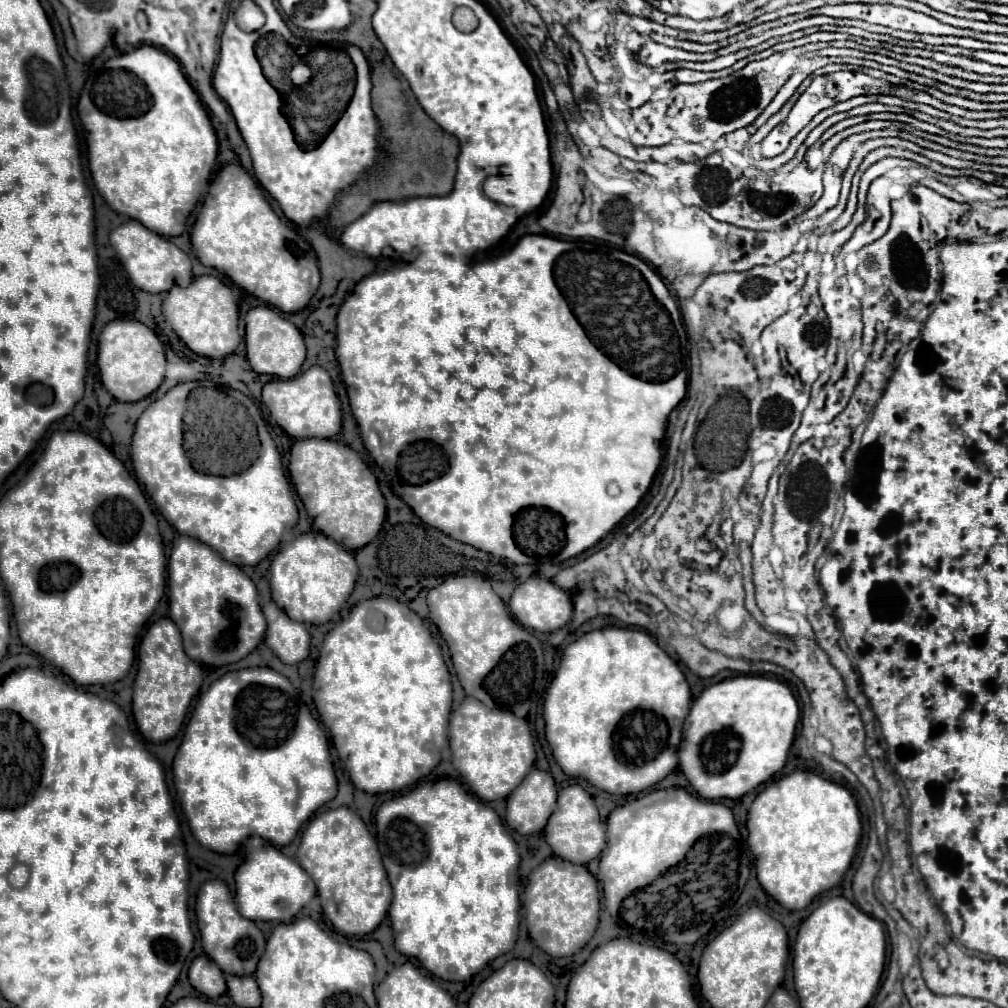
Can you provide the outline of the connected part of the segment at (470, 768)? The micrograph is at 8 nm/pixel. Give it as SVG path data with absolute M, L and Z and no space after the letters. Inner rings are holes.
M466 698L452 712L450 750L454 768L484 802L506 798L524 780L536 760L528 722L524 718L516 718L512 712L494 712L474 698Z

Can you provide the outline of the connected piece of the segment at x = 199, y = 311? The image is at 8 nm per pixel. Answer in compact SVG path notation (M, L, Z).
M200 276L186 288L174 286L162 304L162 312L166 322L194 354L208 358L226 358L242 341L238 304L232 290L218 276Z

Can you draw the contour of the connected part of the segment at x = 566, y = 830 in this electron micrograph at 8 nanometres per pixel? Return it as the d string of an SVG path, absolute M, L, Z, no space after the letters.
M572 784L572 786L560 790L558 808L556 808L554 816L550 816L544 836L556 856L560 856L568 862L574 862L574 864L588 864L606 846L606 824L600 820L598 808L596 808L592 796L582 786Z

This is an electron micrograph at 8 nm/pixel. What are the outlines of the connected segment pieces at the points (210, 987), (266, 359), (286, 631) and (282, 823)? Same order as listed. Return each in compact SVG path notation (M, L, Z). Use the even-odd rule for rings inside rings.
M206 954L198 956L190 964L188 978L190 978L190 984L208 998L218 998L226 992L226 980L222 970Z
M256 306L246 314L246 358L254 372L270 374L278 378L294 378L304 362L306 348L302 334L294 324L280 318L268 306Z
M274 602L262 606L266 612L268 630L266 630L266 644L284 664L298 664L308 658L310 654L310 634L304 624L294 622L282 612Z
M272 668L228 672L200 696L172 770L176 794L194 838L218 854L238 852L250 836L260 836L276 848L288 846L302 824L336 796L336 776L330 766L326 736L290 680Z

